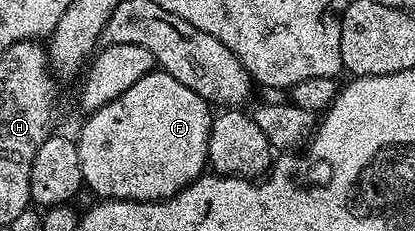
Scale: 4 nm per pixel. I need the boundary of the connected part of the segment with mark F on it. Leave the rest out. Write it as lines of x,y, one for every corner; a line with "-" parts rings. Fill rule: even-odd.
154,69
127,93
92,112
76,136
84,186
102,200
156,203
200,179
209,162
210,104
166,71

